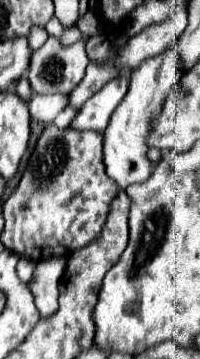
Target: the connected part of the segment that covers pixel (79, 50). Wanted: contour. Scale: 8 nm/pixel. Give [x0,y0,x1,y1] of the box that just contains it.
[28,38,88,94]

